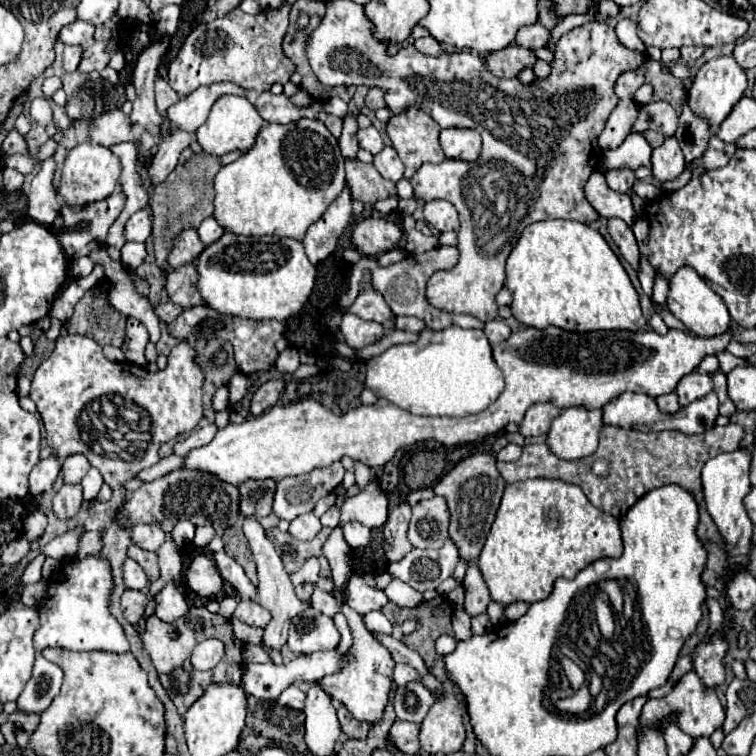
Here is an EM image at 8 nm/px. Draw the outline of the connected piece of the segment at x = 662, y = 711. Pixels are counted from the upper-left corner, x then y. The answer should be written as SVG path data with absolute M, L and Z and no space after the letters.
M691 671L687 675L683 675L683 679L673 687L673 691L667 697L663 697L663 699L649 699L645 703L645 707L641 711L641 725L639 727L649 725L649 723L661 719L661 717L667 715L667 711L675 711L675 709L681 711L681 715L677 719L681 731L687 733L687 735L691 735L693 739L697 739L697 737L709 737L715 729L719 729L723 725L723 719L725 719L725 709L719 703L715 691L703 689L699 677L695 673L691 673Z

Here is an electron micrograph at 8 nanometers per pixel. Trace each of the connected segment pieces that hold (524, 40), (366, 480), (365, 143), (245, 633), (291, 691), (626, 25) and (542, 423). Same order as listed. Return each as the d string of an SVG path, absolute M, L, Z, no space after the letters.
M539 23L529 25L529 27L521 27L521 31L517 31L515 35L515 45L517 47L545 47L549 41L549 31L545 27L541 27Z
M355 461L355 479L357 479L357 487L365 489L371 483L371 475L369 475L369 467Z
M373 125L367 127L367 129L359 129L359 131L357 131L357 139L359 139L359 147L367 149L367 151L373 153L373 155L377 155L377 153L385 147L379 131L377 131Z
M231 619L231 625L233 625L233 633L235 633L237 639L241 639L245 643L261 645L261 637L263 637L263 631L261 629L251 627L251 625L245 625L239 619Z
M289 685L277 699L279 705L285 705L285 707L291 707L291 709L303 709L305 707L305 693L295 687L295 685Z
M621 19L617 25L615 25L615 31L617 31L617 37L619 37L619 43L629 47L629 49L635 49L635 51L645 51L645 45L643 41L637 37L637 25L631 21L631 19Z
M537 403L533 405L527 413L523 423L519 425L519 433L523 437L537 437L537 435L545 435L545 431L549 429L551 421L561 415L561 409L555 407L553 403Z

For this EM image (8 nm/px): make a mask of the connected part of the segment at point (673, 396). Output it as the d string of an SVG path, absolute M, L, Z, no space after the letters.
M669 393L669 395L659 395L655 399L657 407L661 413L675 413L679 409L679 403L677 403L677 393Z

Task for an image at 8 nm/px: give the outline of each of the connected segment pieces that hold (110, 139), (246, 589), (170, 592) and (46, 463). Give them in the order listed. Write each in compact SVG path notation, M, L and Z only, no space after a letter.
M115 109L111 113L103 113L101 117L93 119L91 139L103 147L113 147L123 141L131 141L131 143L139 145L139 141L131 133L131 121L121 109Z
M225 551L213 553L213 559L217 563L217 569L219 569L221 577L235 587L235 591L239 593L241 599L257 599L255 587L251 585L251 581L247 579L243 567L235 559L231 559L229 555L225 555Z
M167 583L163 591L157 595L157 609L155 615L165 623L175 623L189 611L184 595L173 583Z
M49 457L49 459L41 459L31 475L29 475L29 493L31 497L41 497L45 491L49 491L57 479L57 473L61 469L59 459Z

